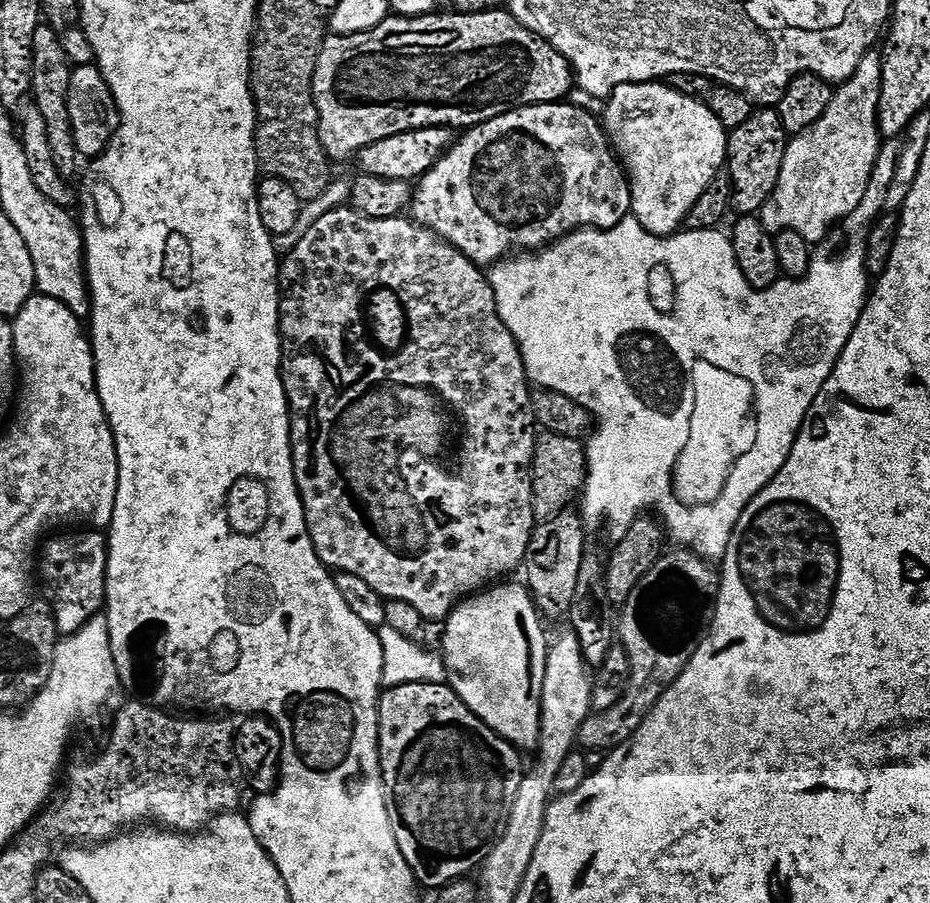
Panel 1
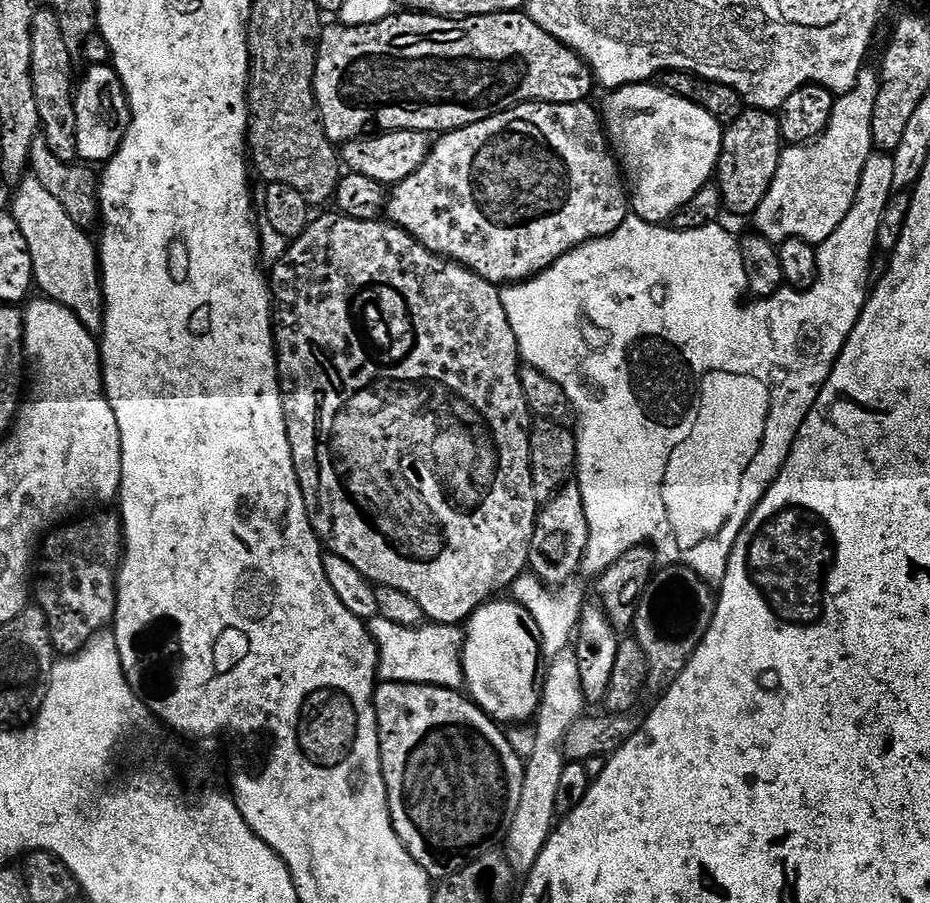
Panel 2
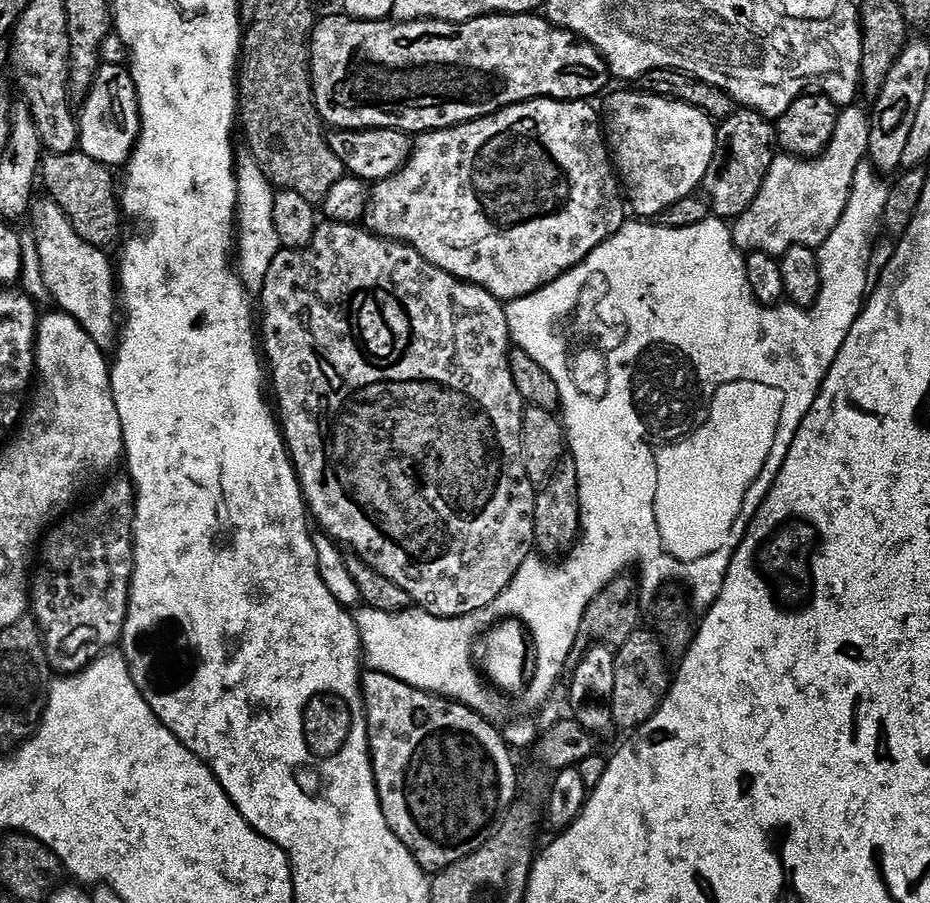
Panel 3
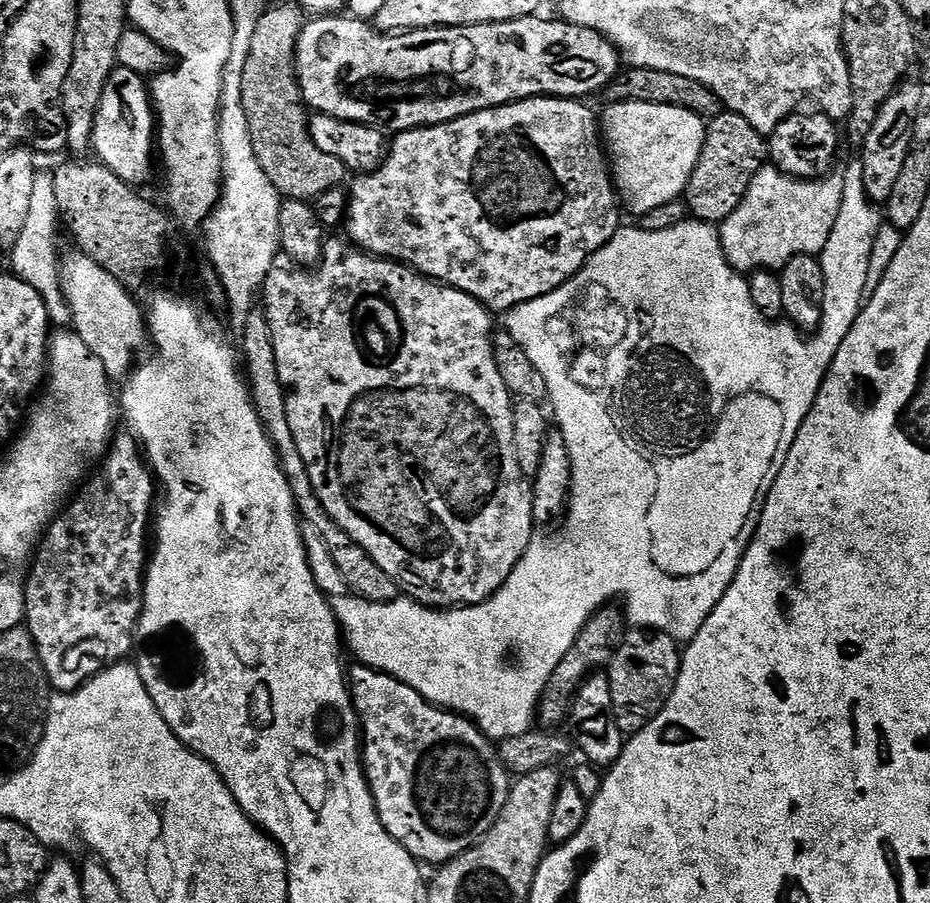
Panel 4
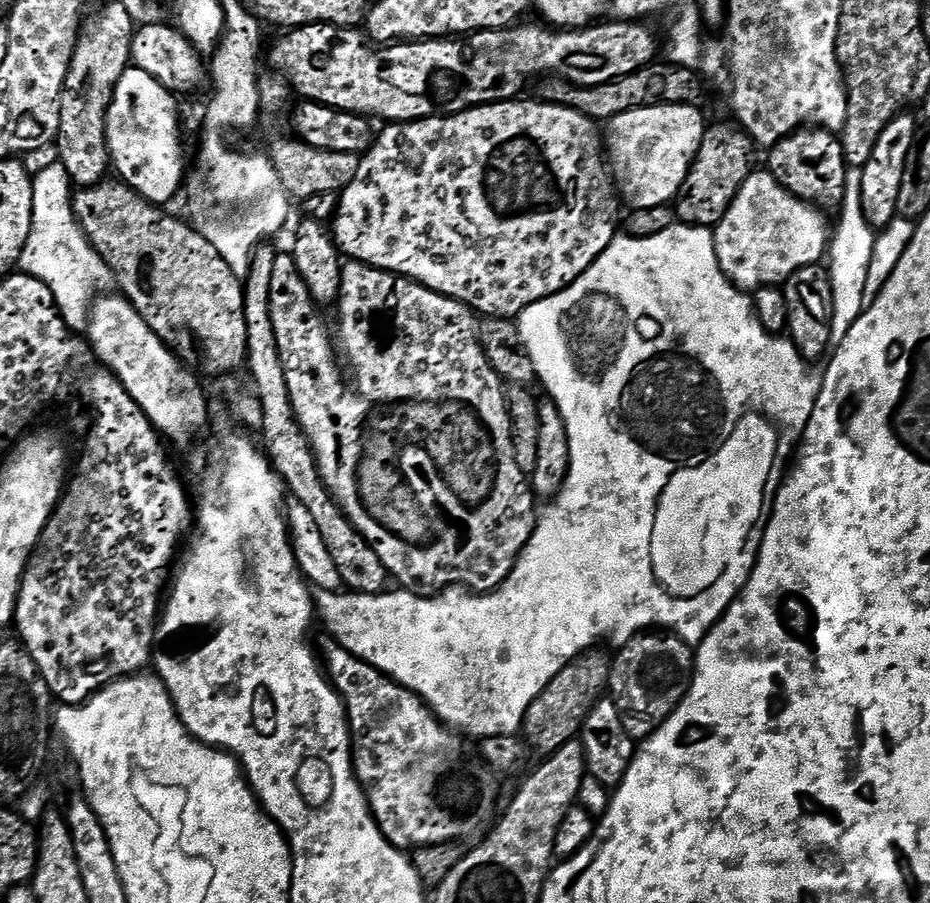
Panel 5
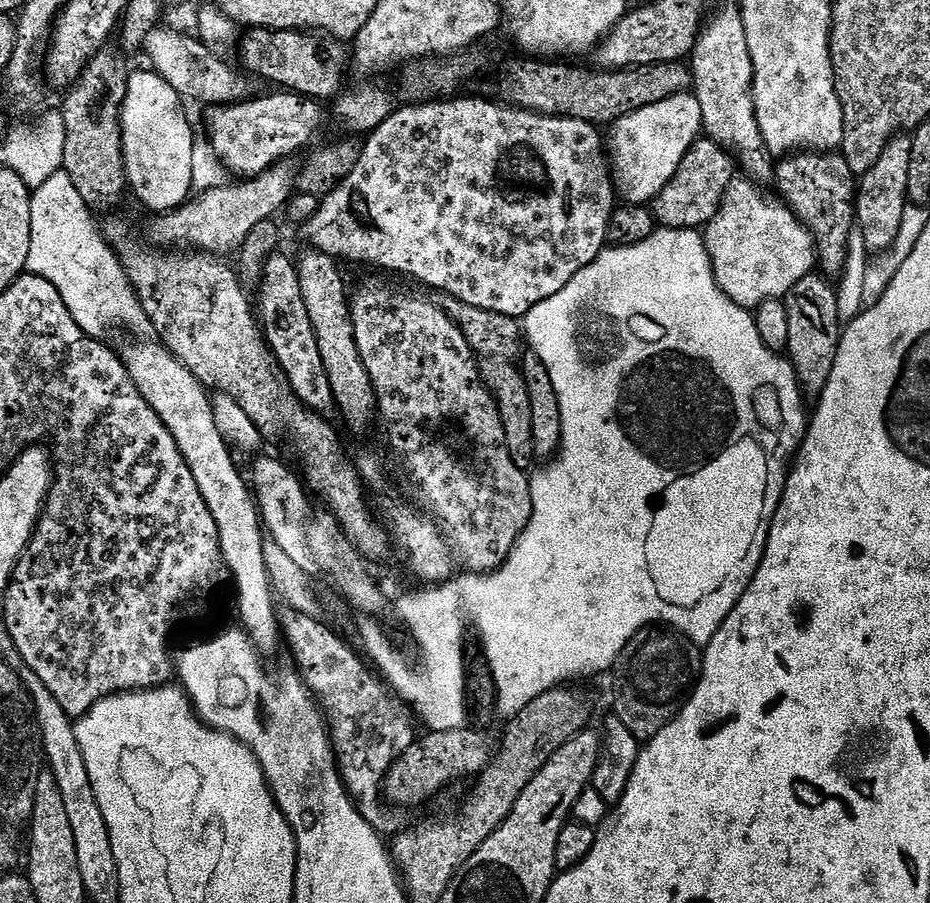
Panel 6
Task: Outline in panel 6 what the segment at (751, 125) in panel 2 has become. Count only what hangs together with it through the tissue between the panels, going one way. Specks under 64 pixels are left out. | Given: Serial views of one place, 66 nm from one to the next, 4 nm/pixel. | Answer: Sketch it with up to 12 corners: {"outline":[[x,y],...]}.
{"outline":[[699,138],[651,201],[661,229],[703,230],[738,164]]}

